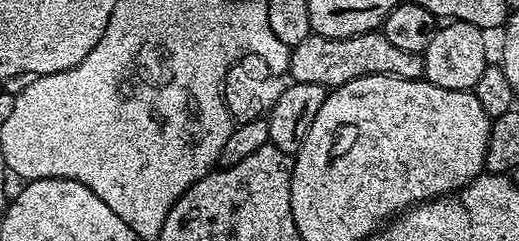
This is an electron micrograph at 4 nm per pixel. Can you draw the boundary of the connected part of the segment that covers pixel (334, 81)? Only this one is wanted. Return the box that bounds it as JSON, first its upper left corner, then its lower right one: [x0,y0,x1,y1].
[289,31,423,87]

